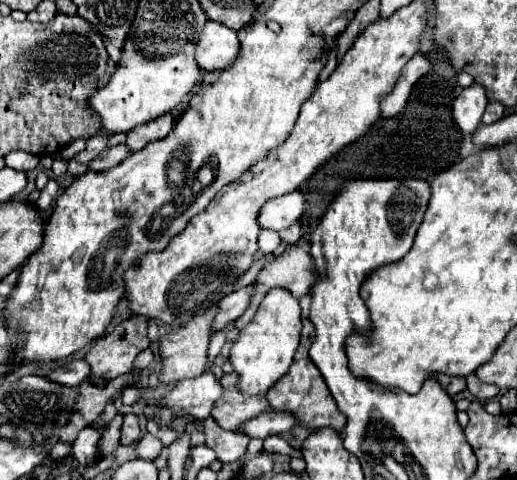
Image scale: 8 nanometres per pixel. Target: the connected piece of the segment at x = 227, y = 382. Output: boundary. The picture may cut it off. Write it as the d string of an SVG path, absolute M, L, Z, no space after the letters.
M224 374L220 378L224 394L216 400L212 408L212 418L224 430L238 430L242 422L264 412L268 408L266 398L252 398L236 390L236 374Z

